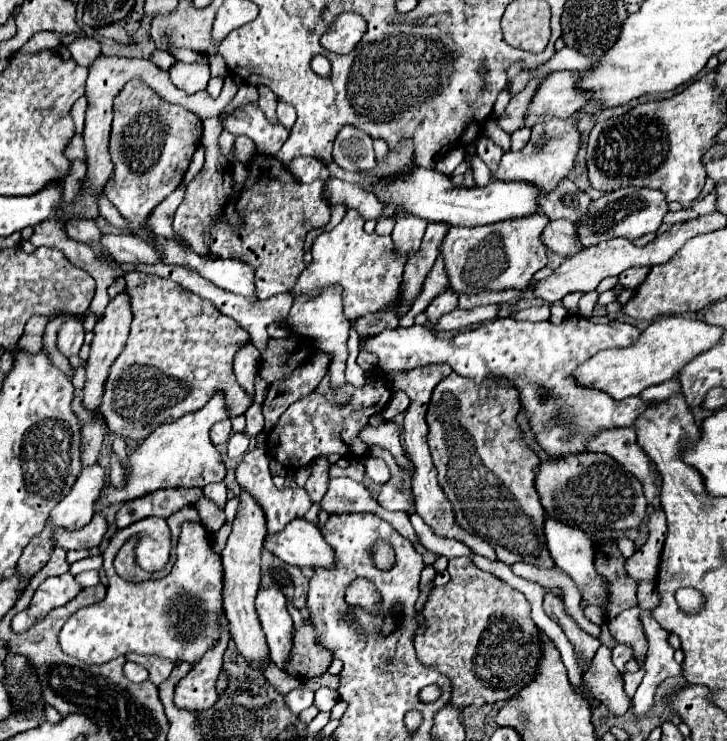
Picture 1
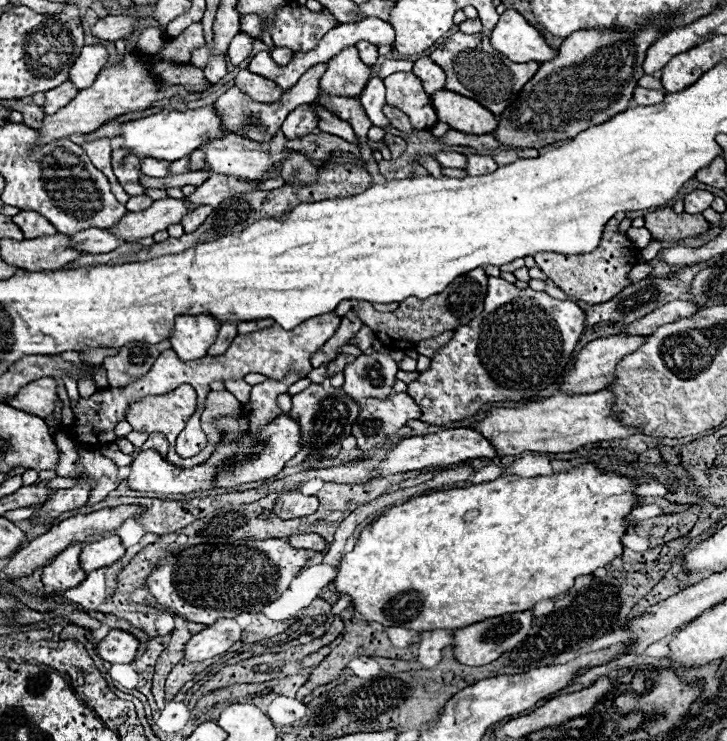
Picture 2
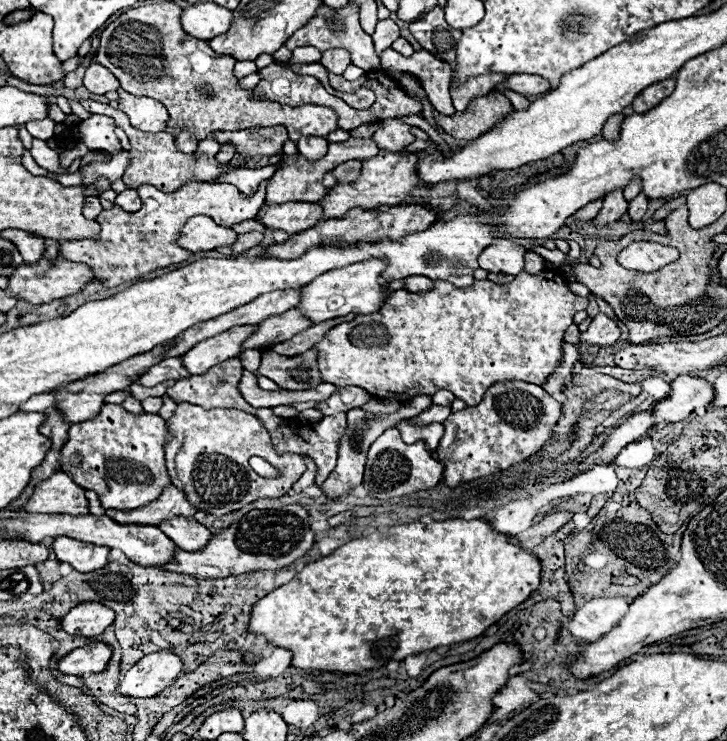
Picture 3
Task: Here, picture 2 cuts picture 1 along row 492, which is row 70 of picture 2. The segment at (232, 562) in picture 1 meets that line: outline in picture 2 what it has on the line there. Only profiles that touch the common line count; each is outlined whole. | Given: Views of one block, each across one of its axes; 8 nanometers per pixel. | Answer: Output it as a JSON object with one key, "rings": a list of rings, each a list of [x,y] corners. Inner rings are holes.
{"rings":[[[248,68],[240,70],[236,76],[236,86],[246,92],[252,100],[256,102],[276,102],[282,96],[282,88],[278,88],[278,84],[274,84],[274,80],[266,80],[254,72],[248,72]]]}

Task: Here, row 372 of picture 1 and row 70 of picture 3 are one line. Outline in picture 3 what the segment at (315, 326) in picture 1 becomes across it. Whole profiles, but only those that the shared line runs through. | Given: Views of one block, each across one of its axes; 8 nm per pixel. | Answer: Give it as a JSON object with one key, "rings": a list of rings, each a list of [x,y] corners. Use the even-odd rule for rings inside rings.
{"rings":[[[334,48],[330,52],[322,52],[322,60],[320,60],[328,72],[332,74],[342,74],[346,70],[346,66],[350,64],[350,54],[342,48]]]}

